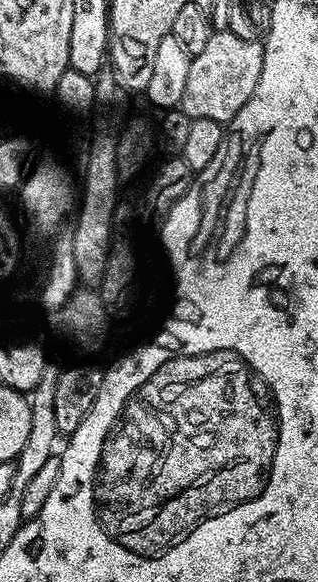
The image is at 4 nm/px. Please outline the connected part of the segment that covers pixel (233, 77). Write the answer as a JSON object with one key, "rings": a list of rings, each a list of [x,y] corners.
{"rings":[[[228,29],[214,30],[203,53],[192,56],[187,69],[187,89],[183,89],[179,107],[190,119],[206,119],[222,125],[232,124],[233,119],[247,105],[259,85],[263,73],[264,46],[255,41],[243,41]]]}

